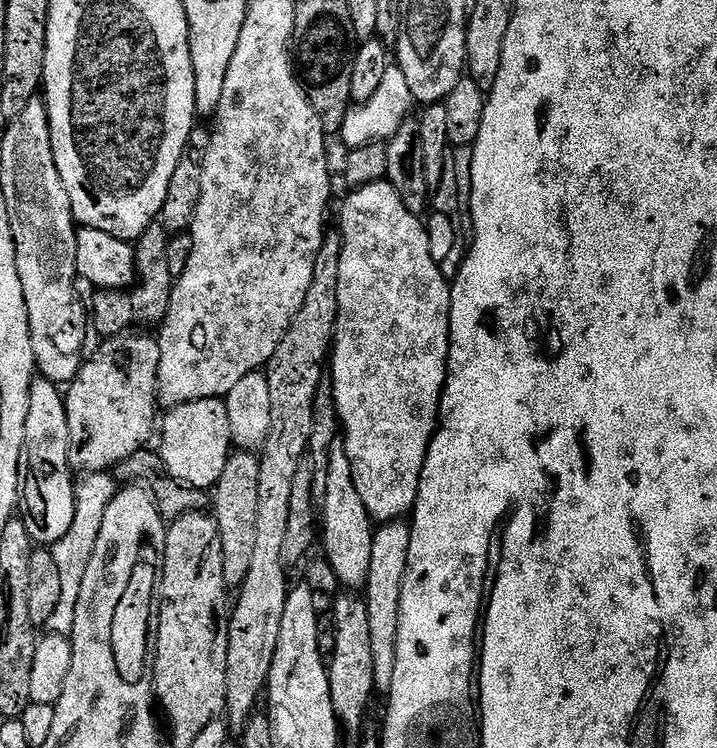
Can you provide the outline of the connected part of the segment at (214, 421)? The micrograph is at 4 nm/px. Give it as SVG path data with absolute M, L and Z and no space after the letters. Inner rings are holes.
M195 400L179 404L177 408L167 409L162 423L158 428L158 440L160 436L160 448L158 447L158 460L167 475L189 484L191 488L215 489L216 483L222 478L222 470L226 470L226 462L234 451L232 435L230 434L230 414L226 414L224 400Z

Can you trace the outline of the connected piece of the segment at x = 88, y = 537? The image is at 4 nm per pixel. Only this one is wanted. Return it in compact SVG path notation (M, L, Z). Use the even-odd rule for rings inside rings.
M89 472L79 477L76 484L74 522L70 522L70 530L66 530L66 534L62 534L57 544L51 545L50 548L54 562L60 571L62 598L59 599L58 606L54 609L54 616L48 623L49 633L71 637L74 630L74 610L78 610L78 594L82 594L86 569L90 566L90 558L94 558L94 546L98 542L99 532L102 531L102 518L106 518L106 506L114 502L117 491L118 481L115 475L108 472Z

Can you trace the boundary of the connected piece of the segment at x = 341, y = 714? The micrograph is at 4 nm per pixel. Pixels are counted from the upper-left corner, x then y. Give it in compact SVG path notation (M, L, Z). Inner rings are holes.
M344 594L348 596L337 595L336 601L332 604L332 624L336 627L336 641L332 644L332 656L330 652L330 663L328 664L328 677L330 678L330 698L334 702L334 710L336 711L336 717L339 718L343 731L348 732L360 732L364 728L364 719L368 716L368 707L372 704L372 696L377 695L376 679L374 678L374 642L370 642L370 614L368 613L368 601L364 599L360 594Z

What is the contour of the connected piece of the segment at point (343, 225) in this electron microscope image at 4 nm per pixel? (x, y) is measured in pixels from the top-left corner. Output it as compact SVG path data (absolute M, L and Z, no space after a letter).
M387 179L367 184L349 191L344 200L344 209L340 212L338 231L343 239L340 265L338 266L338 318L336 334L330 353L330 383L336 409L342 425L342 443L354 470L354 482L358 486L358 494L362 494L362 502L372 515L373 521L404 520L416 507L420 479L424 463L428 457L428 447L434 438L440 419L440 396L444 392L444 383L448 377L448 355L450 354L450 308L452 302L452 286L449 277L444 277L441 261L430 254L430 238L425 221L421 217L410 214L402 198L398 198L398 190L388 183Z

